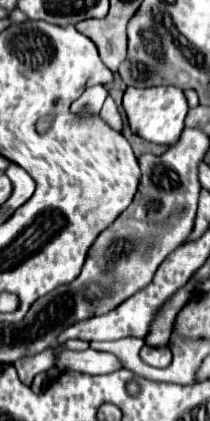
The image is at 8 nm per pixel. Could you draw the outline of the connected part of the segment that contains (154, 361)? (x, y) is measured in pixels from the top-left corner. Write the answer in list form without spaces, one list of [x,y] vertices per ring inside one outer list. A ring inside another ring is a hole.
[[[144,345],[140,351],[140,357],[150,367],[168,367],[170,361],[172,361],[172,353],[170,353],[168,347],[154,349],[154,347]]]

